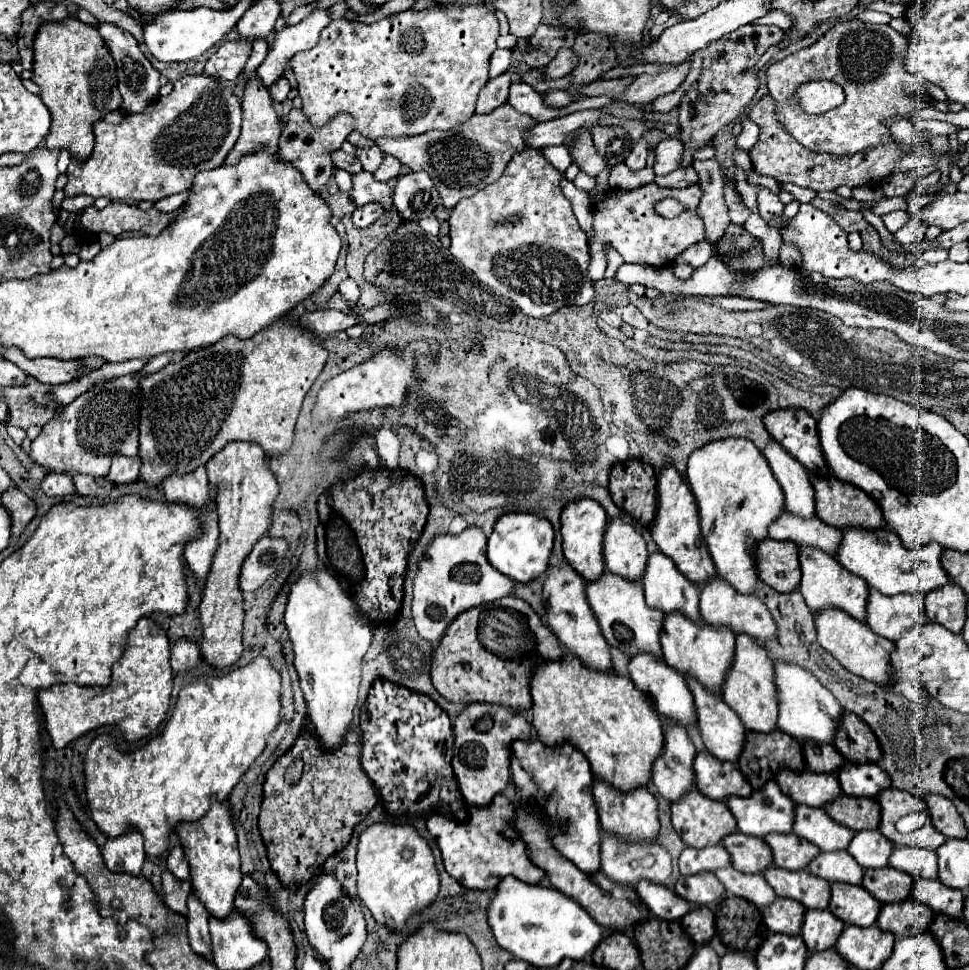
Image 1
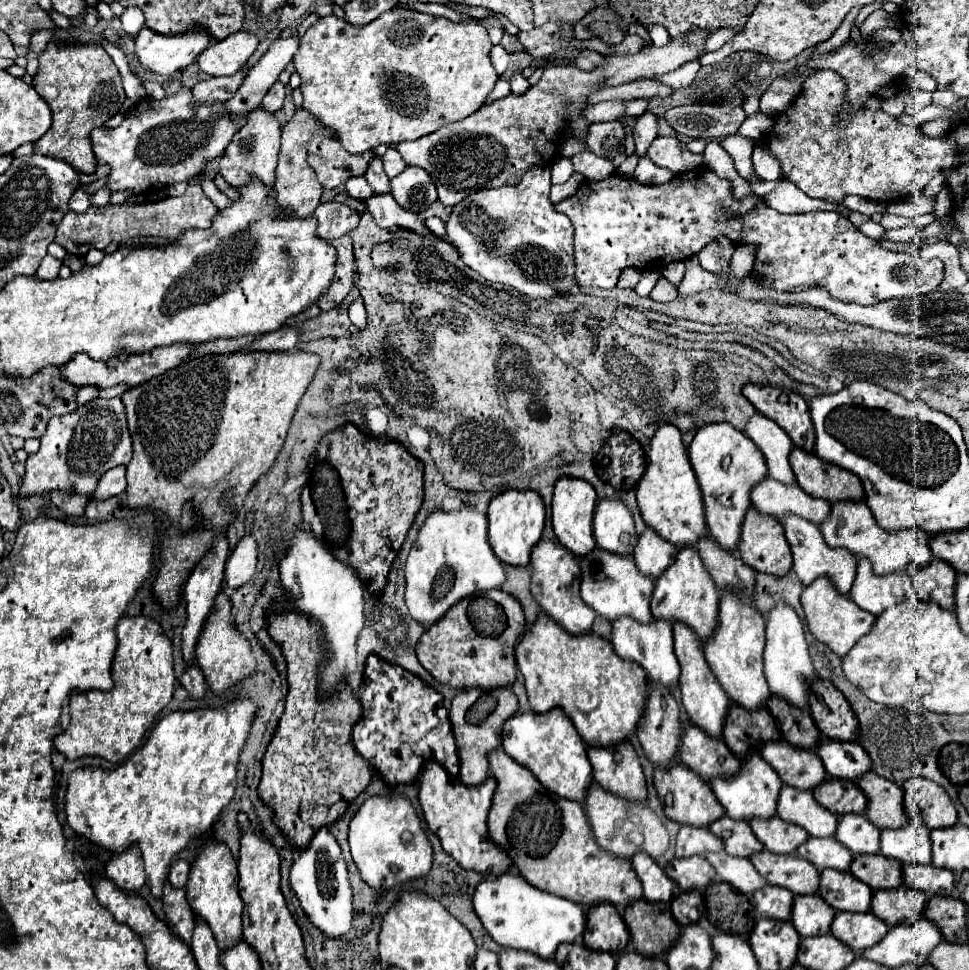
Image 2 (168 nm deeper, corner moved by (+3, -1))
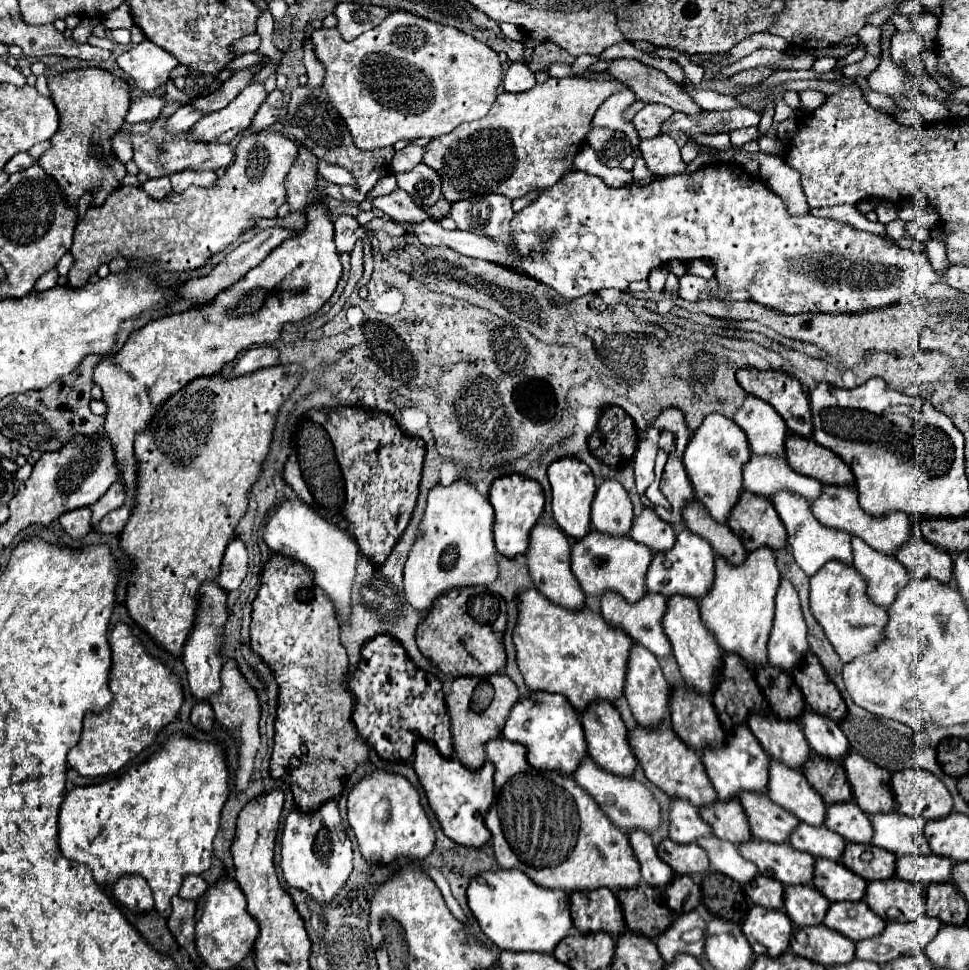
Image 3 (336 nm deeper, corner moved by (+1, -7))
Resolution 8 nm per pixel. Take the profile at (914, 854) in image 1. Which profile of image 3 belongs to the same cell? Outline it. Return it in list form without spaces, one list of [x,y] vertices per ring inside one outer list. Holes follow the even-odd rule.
[[[900,812],[870,816],[874,826],[872,844],[896,854],[898,858],[908,854],[930,856],[932,850],[924,838],[924,818],[908,818]]]

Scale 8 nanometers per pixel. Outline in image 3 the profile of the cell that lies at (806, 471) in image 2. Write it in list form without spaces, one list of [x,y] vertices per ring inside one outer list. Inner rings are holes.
[[[790,434],[786,440],[786,460],[798,474],[816,478],[824,486],[854,486],[854,474],[848,464],[810,438]]]

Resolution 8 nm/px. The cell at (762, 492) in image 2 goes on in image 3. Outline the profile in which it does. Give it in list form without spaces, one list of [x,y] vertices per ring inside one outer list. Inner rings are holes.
[[[752,454],[748,466],[744,466],[744,490],[766,500],[786,490],[802,496],[810,504],[822,496],[822,484],[796,474],[784,458],[760,458],[756,454]]]

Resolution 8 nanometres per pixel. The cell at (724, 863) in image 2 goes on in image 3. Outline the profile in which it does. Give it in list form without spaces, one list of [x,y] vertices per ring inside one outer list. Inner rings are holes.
[[[712,836],[712,838],[700,838],[700,842],[696,844],[706,850],[712,872],[724,874],[734,882],[738,882],[740,886],[746,886],[748,882],[752,882],[752,878],[758,876],[756,866],[752,866],[752,862],[742,858],[740,850],[730,842],[720,842],[716,836]]]

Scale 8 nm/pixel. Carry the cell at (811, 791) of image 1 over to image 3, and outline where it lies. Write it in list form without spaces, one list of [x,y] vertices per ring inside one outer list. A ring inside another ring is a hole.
[[[752,718],[748,728],[770,758],[792,770],[802,770],[812,756],[802,726],[788,726],[788,722],[776,722],[776,718]]]

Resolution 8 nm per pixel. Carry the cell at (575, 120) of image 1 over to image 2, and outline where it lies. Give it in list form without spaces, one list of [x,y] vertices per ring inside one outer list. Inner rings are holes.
[[[612,100],[612,102],[598,102],[588,104],[584,110],[584,118],[588,122],[606,122],[606,120],[618,120],[618,116],[624,114],[624,102]]]

